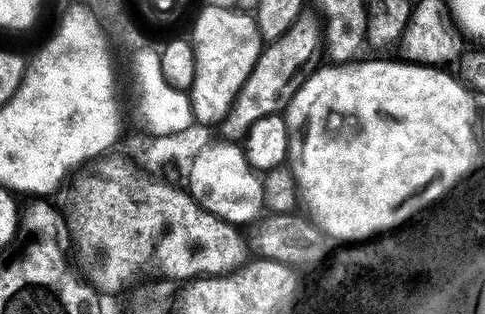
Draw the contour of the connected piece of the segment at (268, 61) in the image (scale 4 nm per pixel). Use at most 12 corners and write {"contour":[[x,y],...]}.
{"contour":[[303,17],[263,50],[219,125],[242,142],[262,117],[282,114],[323,29]]}

